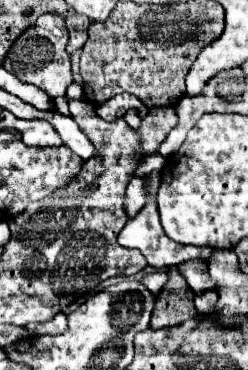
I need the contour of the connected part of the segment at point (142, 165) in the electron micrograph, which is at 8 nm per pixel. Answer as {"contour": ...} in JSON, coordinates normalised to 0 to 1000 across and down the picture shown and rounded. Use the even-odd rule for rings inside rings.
{"contour":[[[617,414],[617,419],[585,424],[577,435],[560,435],[560,457],[544,457],[544,478],[585,478],[609,462],[657,457],[657,446],[665,446],[665,430],[641,414]]]}

